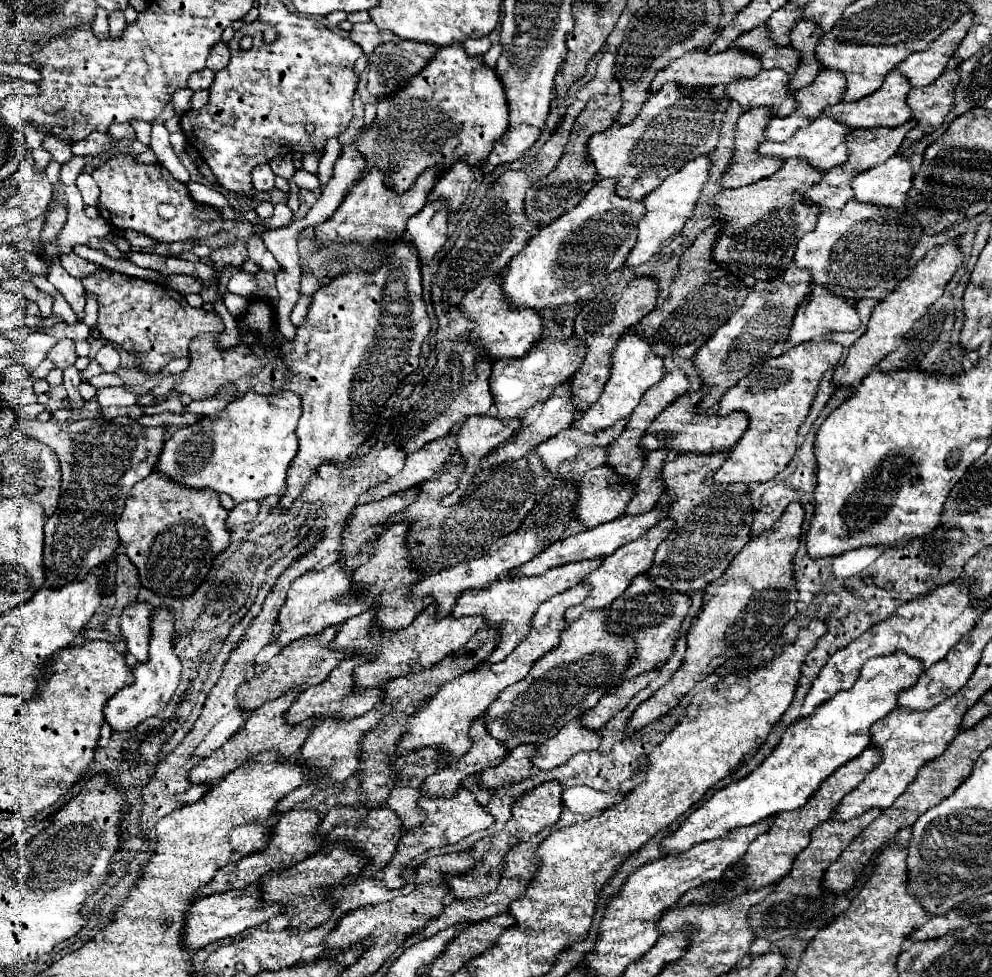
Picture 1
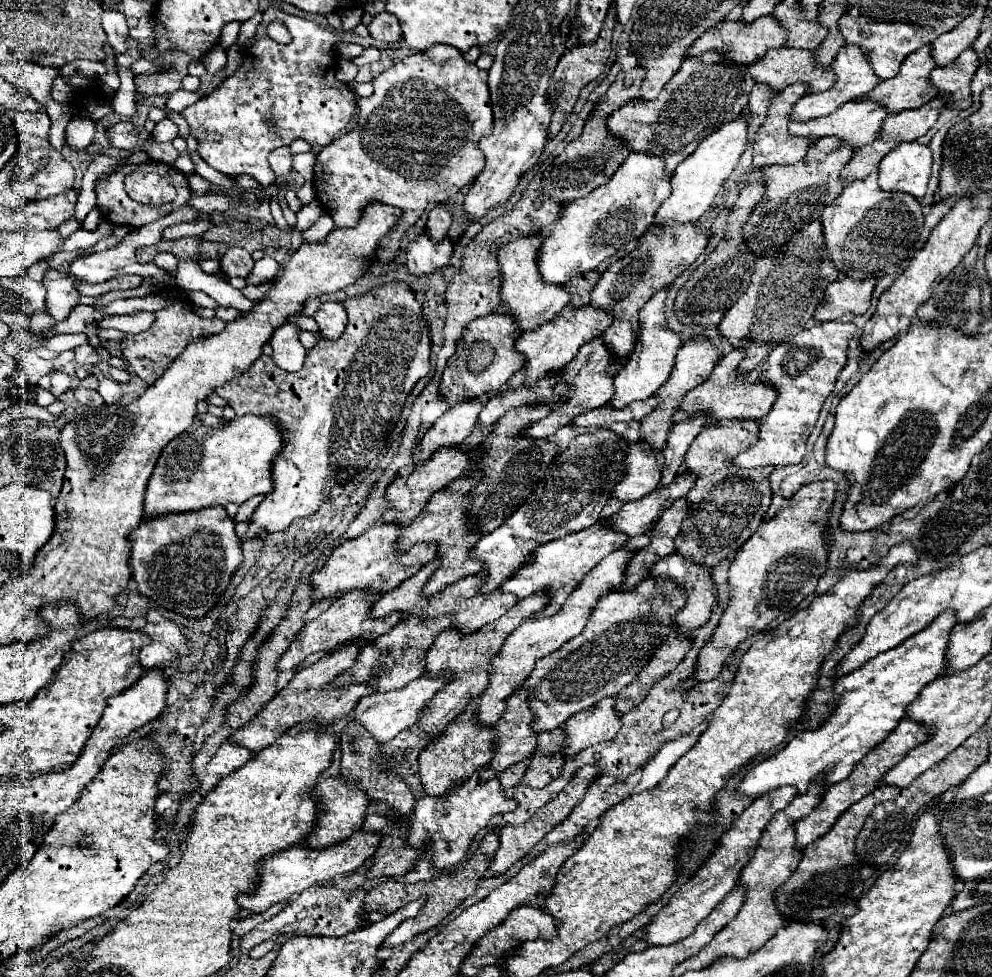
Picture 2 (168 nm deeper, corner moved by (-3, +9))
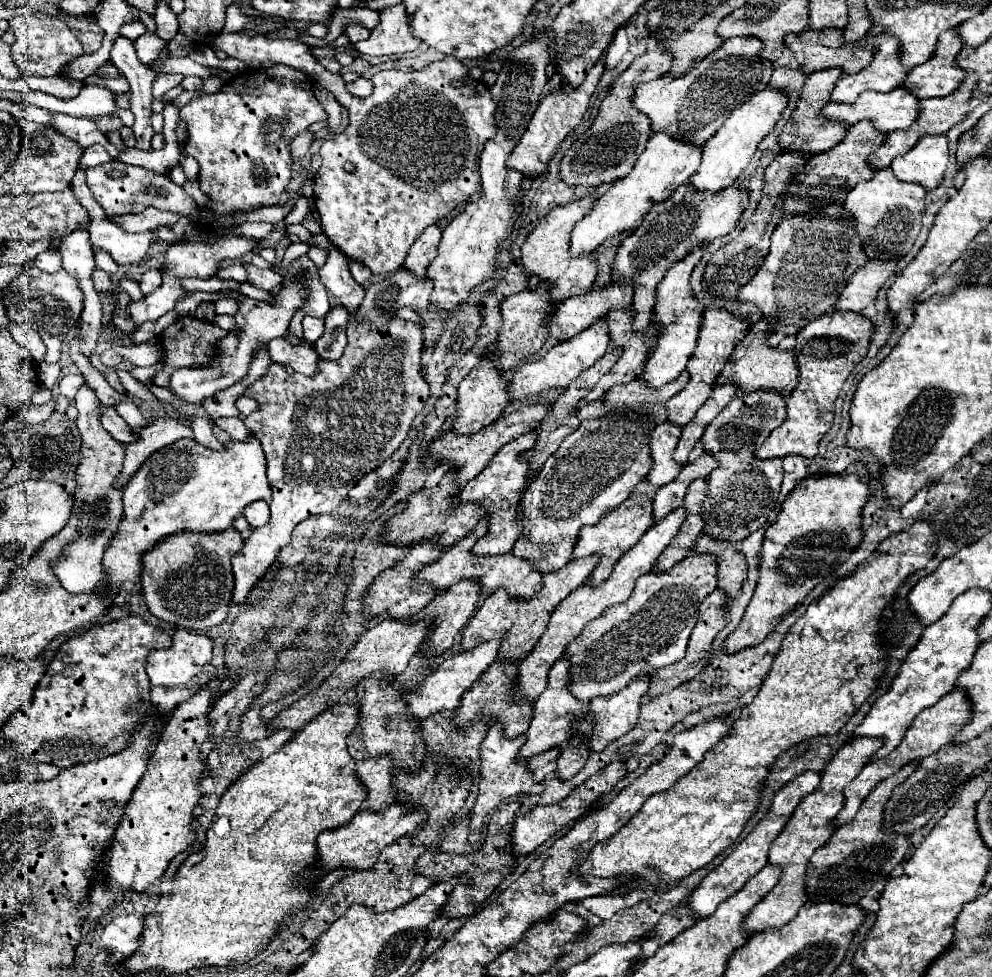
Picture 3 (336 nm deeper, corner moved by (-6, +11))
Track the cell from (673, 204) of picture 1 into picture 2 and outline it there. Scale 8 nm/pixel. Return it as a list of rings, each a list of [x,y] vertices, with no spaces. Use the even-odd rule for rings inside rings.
[[[743,114],[737,120],[731,120],[727,124],[723,124],[717,132],[713,132],[711,136],[707,136],[697,150],[687,156],[673,172],[671,176],[671,196],[661,204],[661,208],[655,214],[653,224],[663,224],[667,220],[675,220],[675,222],[695,222],[697,218],[701,218],[707,208],[711,206],[719,186],[723,184],[725,178],[729,178],[729,174],[733,172],[733,168],[739,162],[739,156],[745,150],[745,140],[747,140],[747,122],[749,116]]]

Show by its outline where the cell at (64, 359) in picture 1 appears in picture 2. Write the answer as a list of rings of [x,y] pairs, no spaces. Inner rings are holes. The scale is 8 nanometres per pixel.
[[[83,344],[83,346],[73,348],[73,356],[75,356],[73,358],[73,364],[75,366],[85,366],[85,364],[97,364],[99,362],[93,346],[89,346],[89,344]]]

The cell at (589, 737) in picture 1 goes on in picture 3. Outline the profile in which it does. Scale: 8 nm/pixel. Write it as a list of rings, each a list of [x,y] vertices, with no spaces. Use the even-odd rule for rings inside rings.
[[[638,676],[634,684],[614,692],[614,696],[602,696],[600,704],[594,704],[590,718],[594,718],[594,736],[590,740],[590,750],[604,750],[614,740],[628,734],[638,720],[640,702],[648,692],[650,676]]]

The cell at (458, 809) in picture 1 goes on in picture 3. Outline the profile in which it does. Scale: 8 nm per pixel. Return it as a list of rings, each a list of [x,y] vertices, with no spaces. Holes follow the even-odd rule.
[[[494,722],[488,730],[488,736],[482,742],[482,766],[480,766],[480,784],[478,784],[478,798],[472,808],[472,818],[470,818],[470,842],[478,842],[484,826],[484,818],[488,816],[490,810],[500,806],[504,800],[518,796],[518,794],[540,794],[544,782],[534,782],[532,770],[526,766],[526,760],[520,760],[520,746],[526,742],[526,736],[516,736],[516,738],[506,738],[502,732],[502,724]]]

